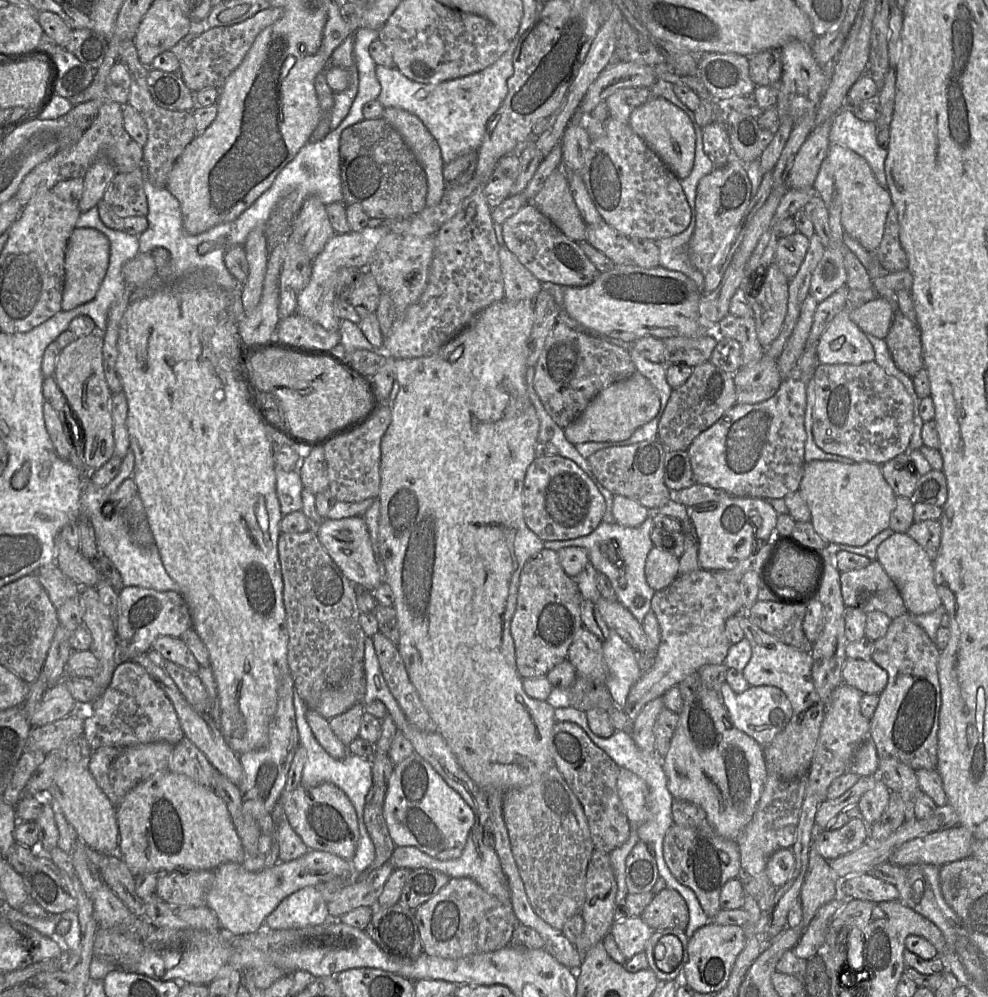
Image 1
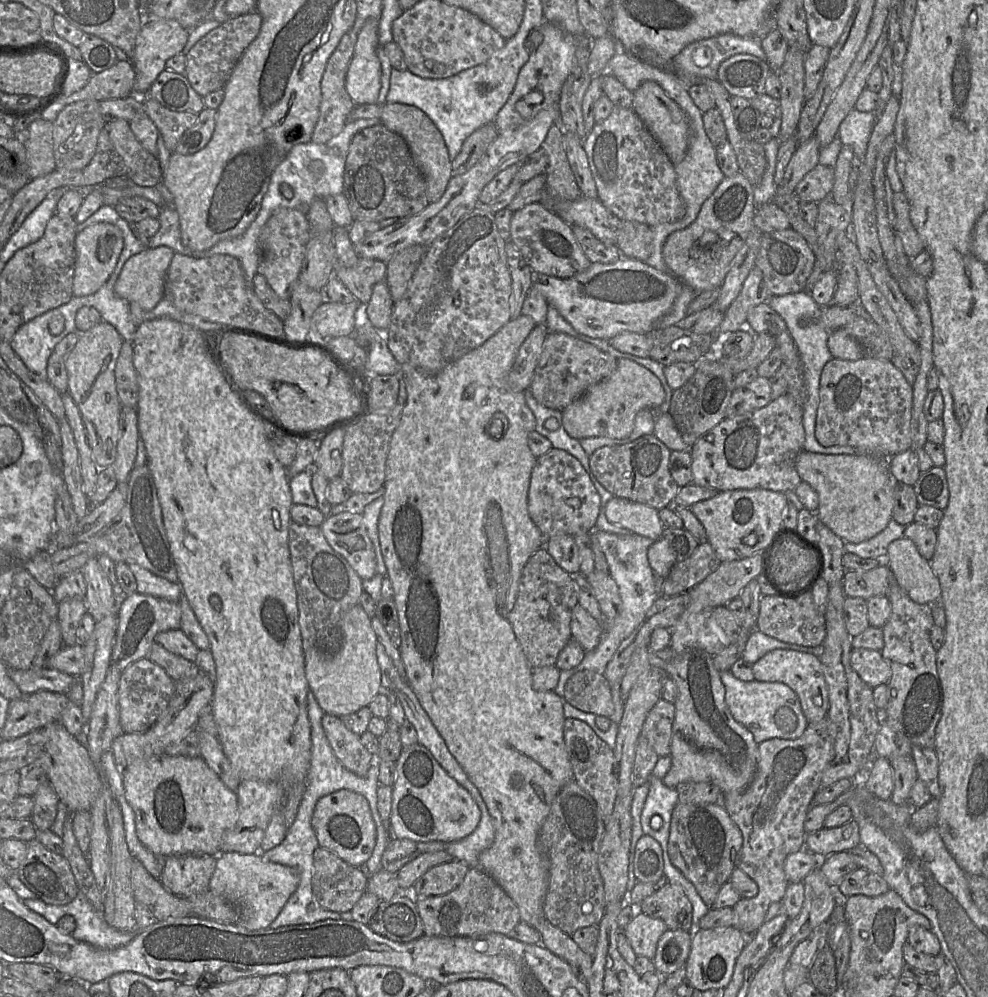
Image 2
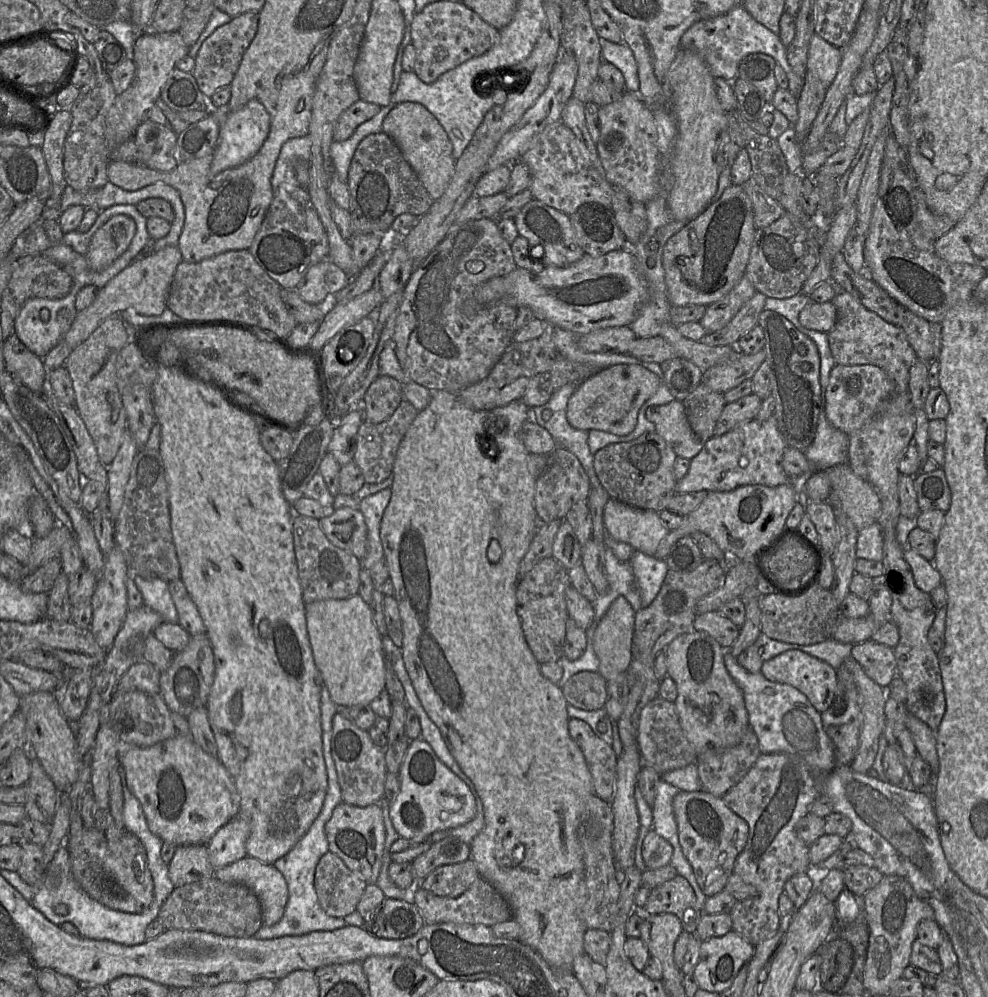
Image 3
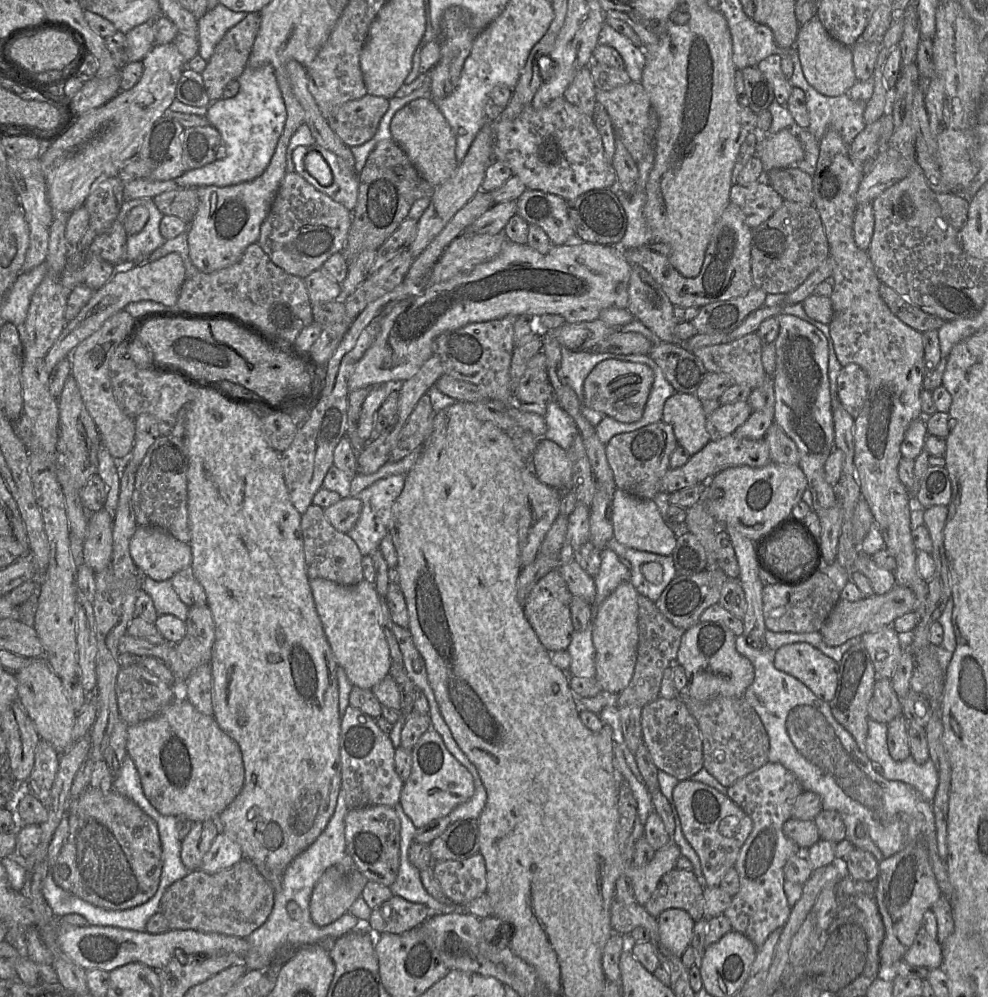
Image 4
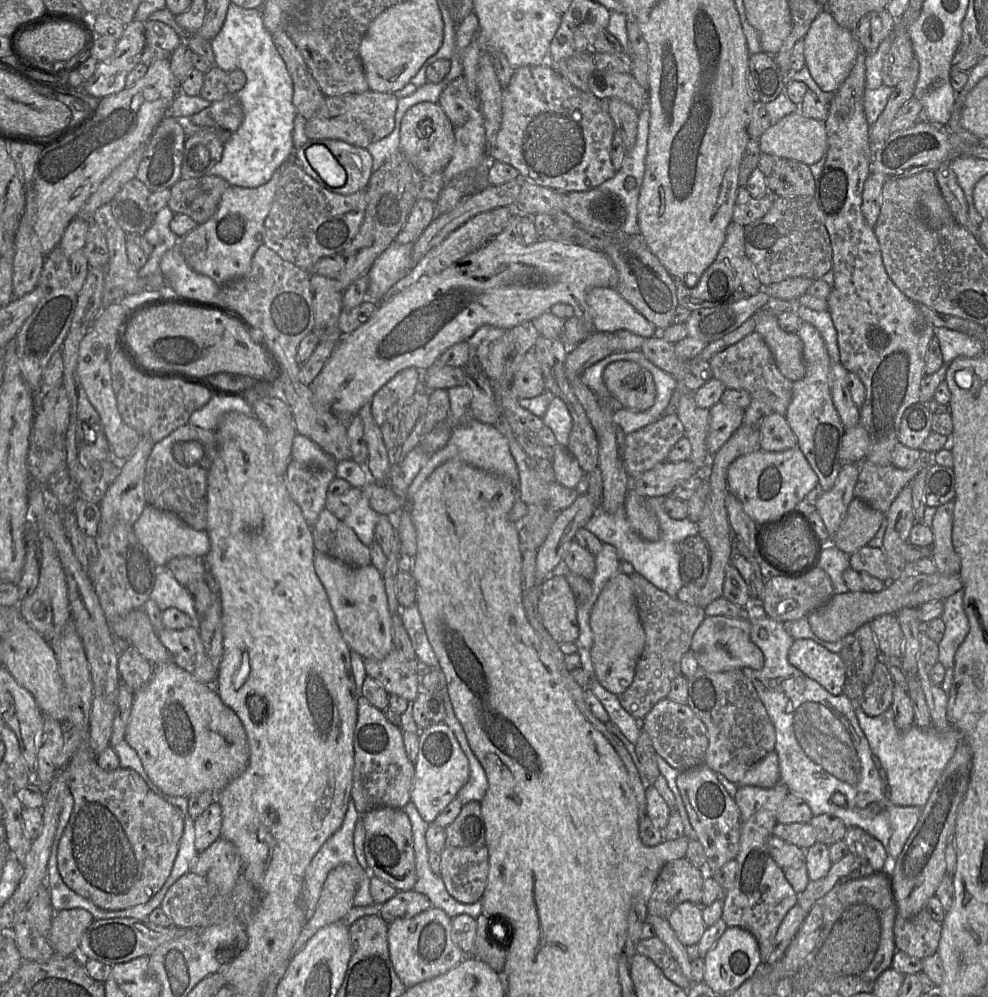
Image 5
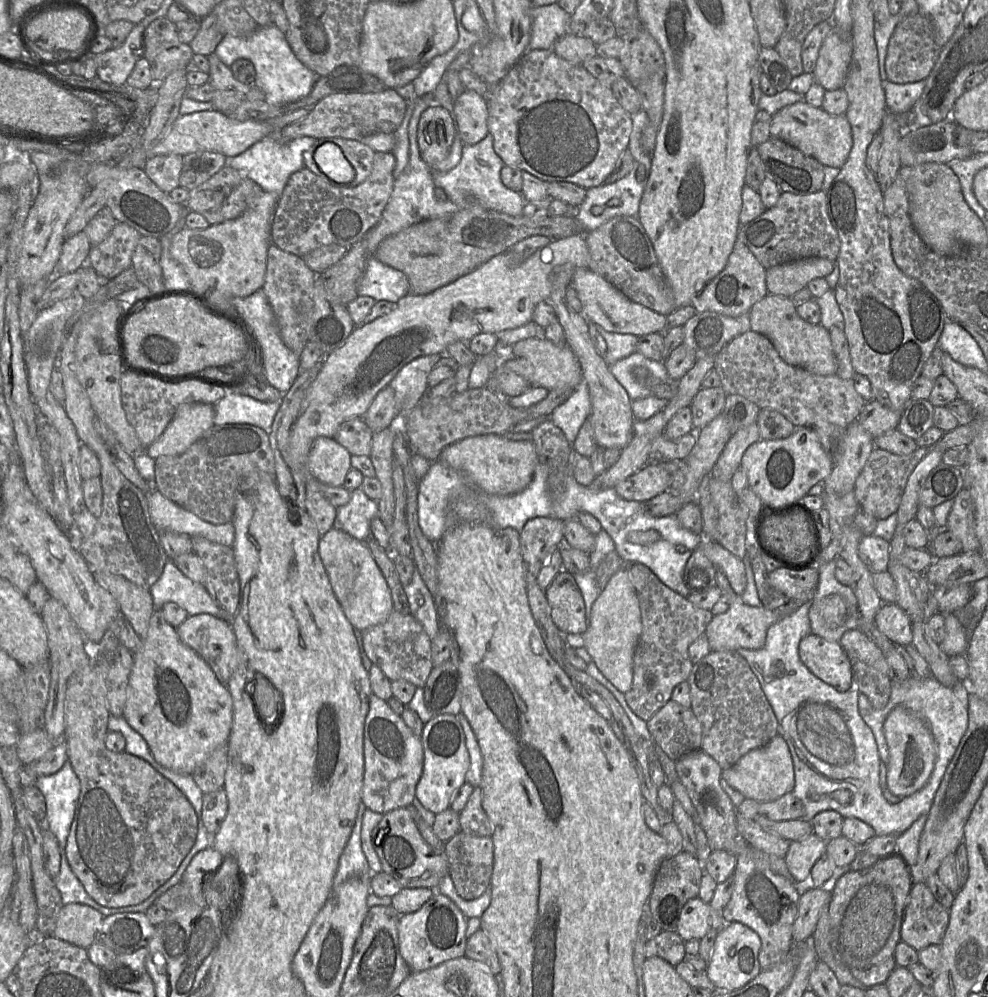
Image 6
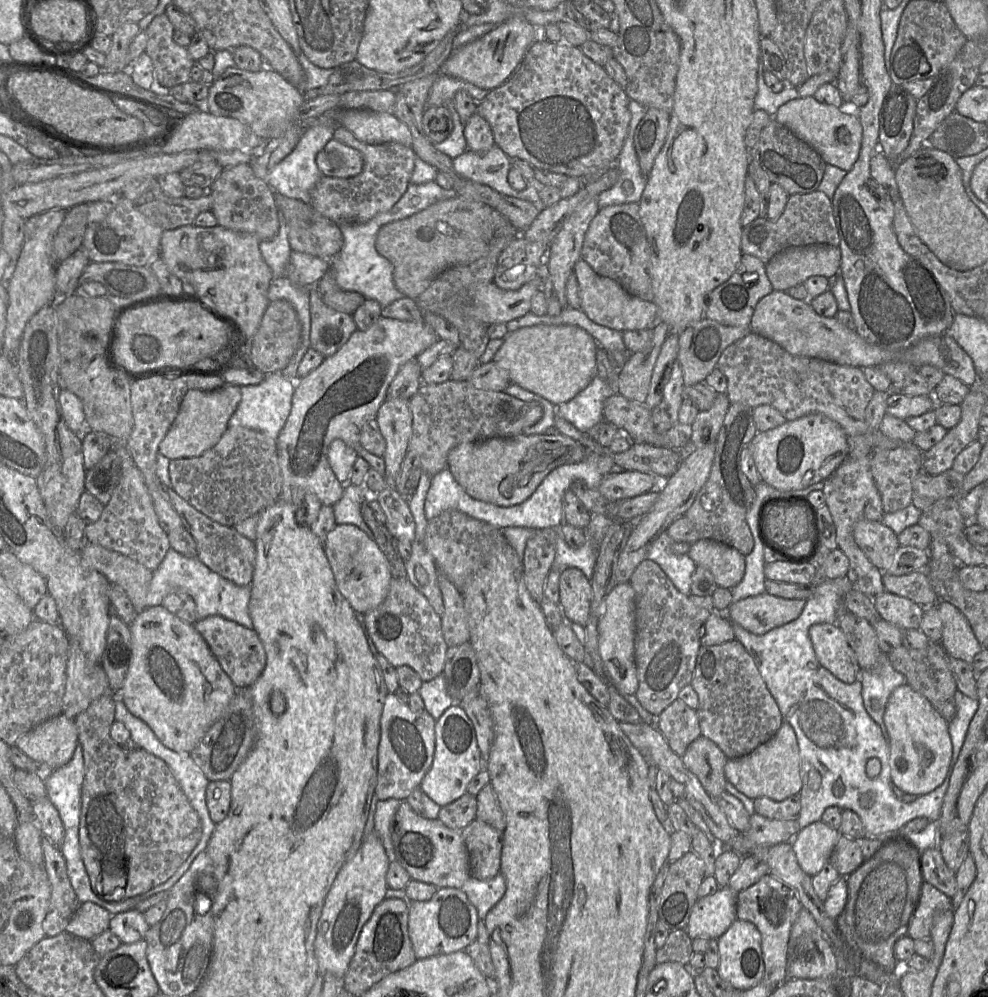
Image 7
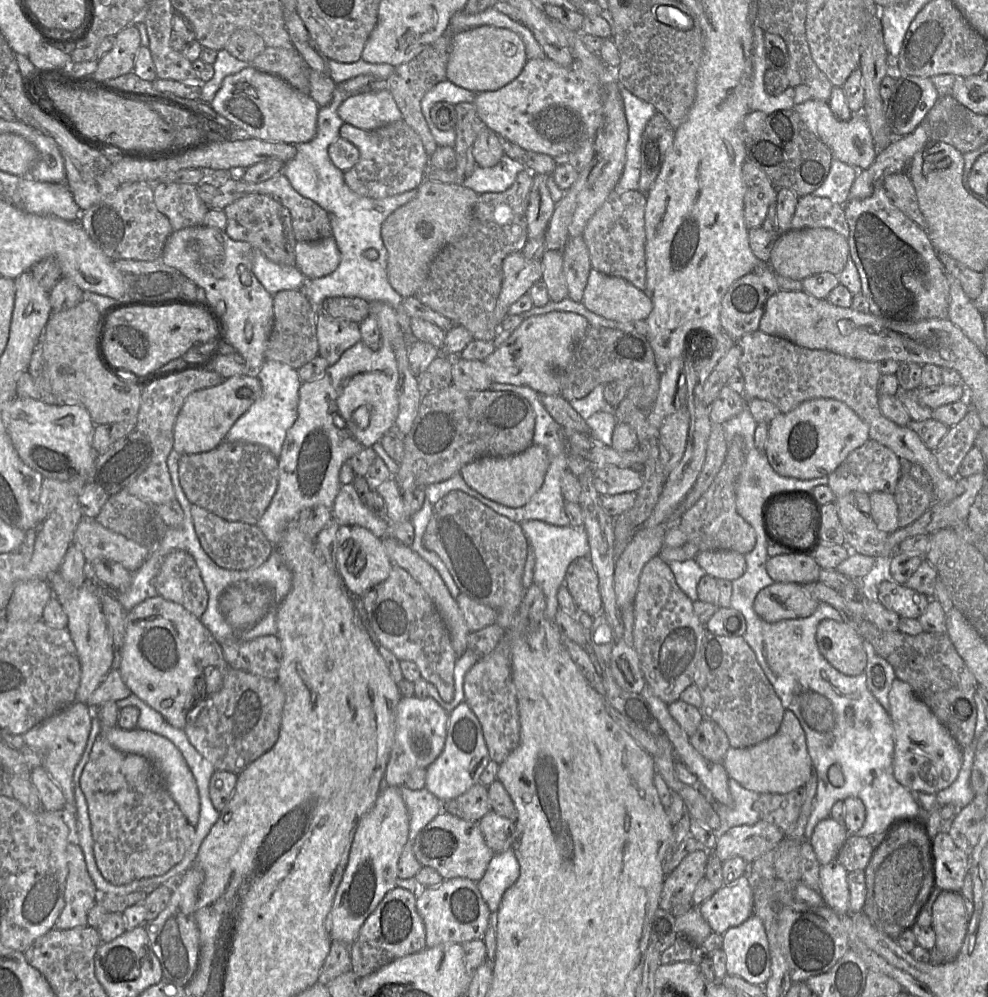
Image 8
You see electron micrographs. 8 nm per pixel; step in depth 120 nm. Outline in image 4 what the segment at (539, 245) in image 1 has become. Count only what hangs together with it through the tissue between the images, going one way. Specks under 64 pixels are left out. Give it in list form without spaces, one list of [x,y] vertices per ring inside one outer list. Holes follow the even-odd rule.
[[[525,189],[517,199],[517,212],[529,225],[541,227],[553,246],[570,243],[576,238],[566,201],[539,190]]]

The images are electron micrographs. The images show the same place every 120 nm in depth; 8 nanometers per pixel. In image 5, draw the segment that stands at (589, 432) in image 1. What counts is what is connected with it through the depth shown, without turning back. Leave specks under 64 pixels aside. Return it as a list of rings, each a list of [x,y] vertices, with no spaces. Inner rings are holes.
[[[615,361],[603,372],[604,384],[620,407],[633,412],[649,409],[656,399],[651,372],[634,361]]]

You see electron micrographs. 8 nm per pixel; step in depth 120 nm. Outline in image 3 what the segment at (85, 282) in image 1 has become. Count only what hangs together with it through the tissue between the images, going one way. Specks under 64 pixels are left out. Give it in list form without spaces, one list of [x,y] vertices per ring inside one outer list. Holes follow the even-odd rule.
[[[124,214],[110,218],[91,238],[85,254],[89,267],[94,271],[108,267],[128,248],[135,233],[133,218]]]

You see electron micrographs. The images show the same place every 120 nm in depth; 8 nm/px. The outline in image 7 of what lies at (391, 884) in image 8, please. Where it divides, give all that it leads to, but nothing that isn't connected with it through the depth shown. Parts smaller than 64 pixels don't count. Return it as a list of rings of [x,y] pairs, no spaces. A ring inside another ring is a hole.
[[[369,833],[355,852],[338,872],[325,898],[317,923],[314,954],[319,973],[332,973],[343,979],[355,951],[355,945],[363,925],[374,908],[385,899],[388,889],[386,873],[392,858],[387,854],[381,839]]]

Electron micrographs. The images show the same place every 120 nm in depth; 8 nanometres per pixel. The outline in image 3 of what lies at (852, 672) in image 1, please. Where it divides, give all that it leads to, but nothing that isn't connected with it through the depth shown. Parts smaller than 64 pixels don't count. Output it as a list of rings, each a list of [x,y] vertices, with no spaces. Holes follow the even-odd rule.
[[[871,639],[853,644],[851,657],[881,687],[887,688],[897,673],[894,648]]]

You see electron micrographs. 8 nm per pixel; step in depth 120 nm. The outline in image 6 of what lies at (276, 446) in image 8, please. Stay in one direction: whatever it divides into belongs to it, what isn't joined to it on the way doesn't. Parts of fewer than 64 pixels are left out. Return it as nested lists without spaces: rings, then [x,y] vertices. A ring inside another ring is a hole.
[[[227,390],[225,396],[214,404],[214,425],[251,424],[269,434],[281,403],[282,398],[273,402],[262,402]]]

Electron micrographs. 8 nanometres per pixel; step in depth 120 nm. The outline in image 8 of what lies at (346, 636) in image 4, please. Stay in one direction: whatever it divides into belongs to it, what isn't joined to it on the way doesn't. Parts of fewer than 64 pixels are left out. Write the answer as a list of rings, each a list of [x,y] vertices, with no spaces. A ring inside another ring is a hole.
[[[358,525],[339,526],[336,551],[337,572],[346,590],[353,597],[361,597],[369,589],[389,576],[391,561],[380,538]]]

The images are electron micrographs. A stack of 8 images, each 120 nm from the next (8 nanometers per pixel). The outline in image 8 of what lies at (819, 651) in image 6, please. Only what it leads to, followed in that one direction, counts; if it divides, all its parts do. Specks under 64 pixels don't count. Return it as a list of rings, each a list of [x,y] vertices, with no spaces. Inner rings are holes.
[[[824,619],[818,625],[816,638],[821,654],[839,672],[847,676],[864,672],[867,665],[864,639],[850,624]]]

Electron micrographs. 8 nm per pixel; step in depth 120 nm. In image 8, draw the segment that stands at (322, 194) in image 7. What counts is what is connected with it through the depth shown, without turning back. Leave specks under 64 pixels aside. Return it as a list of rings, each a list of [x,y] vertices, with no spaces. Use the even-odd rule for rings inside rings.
[[[403,119],[374,130],[344,123],[339,137],[353,143],[359,150],[358,162],[344,172],[345,183],[355,193],[381,199],[416,189],[424,181],[429,156],[419,135]]]

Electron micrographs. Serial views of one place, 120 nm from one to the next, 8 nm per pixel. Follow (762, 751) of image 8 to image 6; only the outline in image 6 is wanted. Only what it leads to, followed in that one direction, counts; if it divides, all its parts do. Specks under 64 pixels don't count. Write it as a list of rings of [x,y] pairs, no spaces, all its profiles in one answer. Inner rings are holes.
[[[776,735],[768,744],[750,751],[731,768],[724,770],[722,779],[745,798],[758,803],[774,801],[787,793],[792,793],[795,777],[787,743],[780,735]]]

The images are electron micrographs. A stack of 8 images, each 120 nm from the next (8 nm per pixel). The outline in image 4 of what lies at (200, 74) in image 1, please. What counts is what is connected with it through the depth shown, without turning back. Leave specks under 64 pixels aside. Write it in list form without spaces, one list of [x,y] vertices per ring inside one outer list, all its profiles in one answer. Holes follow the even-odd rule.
[[[248,13],[237,25],[227,31],[217,44],[206,68],[201,73],[211,101],[222,98],[228,82],[242,74],[260,28],[260,13]]]

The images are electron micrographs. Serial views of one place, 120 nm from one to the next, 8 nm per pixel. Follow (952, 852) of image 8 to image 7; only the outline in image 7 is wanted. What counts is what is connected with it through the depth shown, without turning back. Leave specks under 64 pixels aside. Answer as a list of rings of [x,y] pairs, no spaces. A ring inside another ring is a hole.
[[[939,847],[921,852],[920,860],[923,880],[952,899],[956,892],[956,873],[946,865]]]

